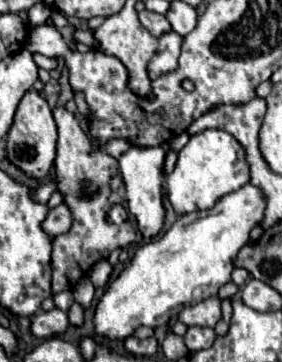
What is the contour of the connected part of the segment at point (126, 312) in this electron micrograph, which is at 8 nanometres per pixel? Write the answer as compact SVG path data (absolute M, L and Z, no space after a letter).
M252 184L226 194L206 212L192 212L180 216L172 228L160 238L142 244L132 262L110 282L98 300L92 316L94 334L106 340L124 340L134 334L138 326L156 328L168 324L184 306L216 296L220 286L230 282L234 270L234 256L242 244L248 244L250 230L262 222L266 200Z

